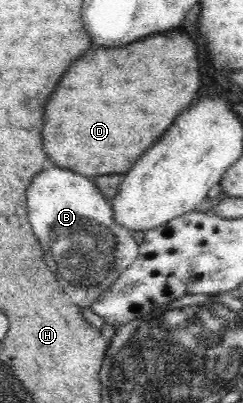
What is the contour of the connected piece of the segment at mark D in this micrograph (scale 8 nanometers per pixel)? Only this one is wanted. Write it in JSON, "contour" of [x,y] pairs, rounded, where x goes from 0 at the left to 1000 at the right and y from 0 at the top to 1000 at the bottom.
{"contour":[[[716,72],[617,87],[486,122],[370,117],[321,151],[288,161],[280,181],[263,181],[230,226],[198,246],[173,320],[181,375],[247,419],[354,429],[374,444],[395,434],[519,429],[576,395],[576,385],[675,335],[741,275],[790,261],[815,221],[823,181],[807,107]]]}

